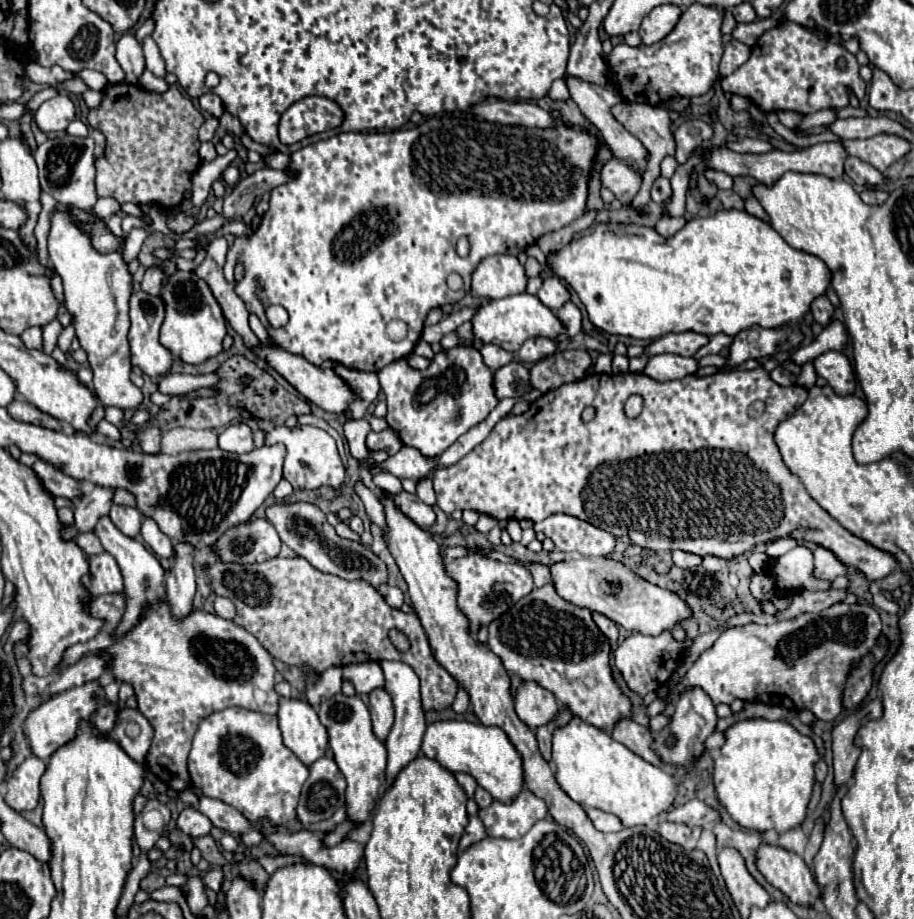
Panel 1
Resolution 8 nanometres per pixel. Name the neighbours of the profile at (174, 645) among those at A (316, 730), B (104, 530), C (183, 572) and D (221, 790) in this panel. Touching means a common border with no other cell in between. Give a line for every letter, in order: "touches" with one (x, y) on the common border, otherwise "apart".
A: touches (277, 705)
B: touches (137, 623)
C: touches (173, 613)
D: touches (209, 715)

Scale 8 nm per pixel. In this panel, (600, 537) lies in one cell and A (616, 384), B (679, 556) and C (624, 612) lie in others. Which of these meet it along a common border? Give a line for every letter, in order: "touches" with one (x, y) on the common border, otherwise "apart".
A: touches (580, 519)
B: apart
C: touches (593, 556)

